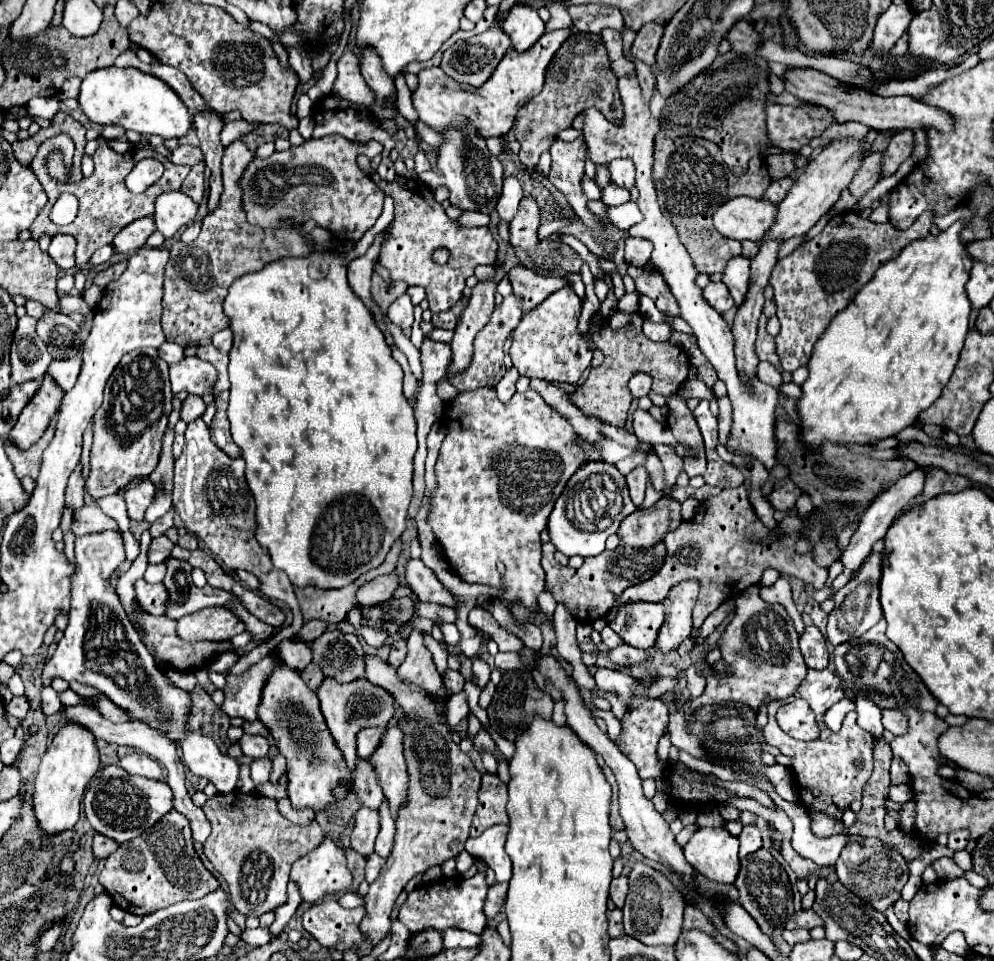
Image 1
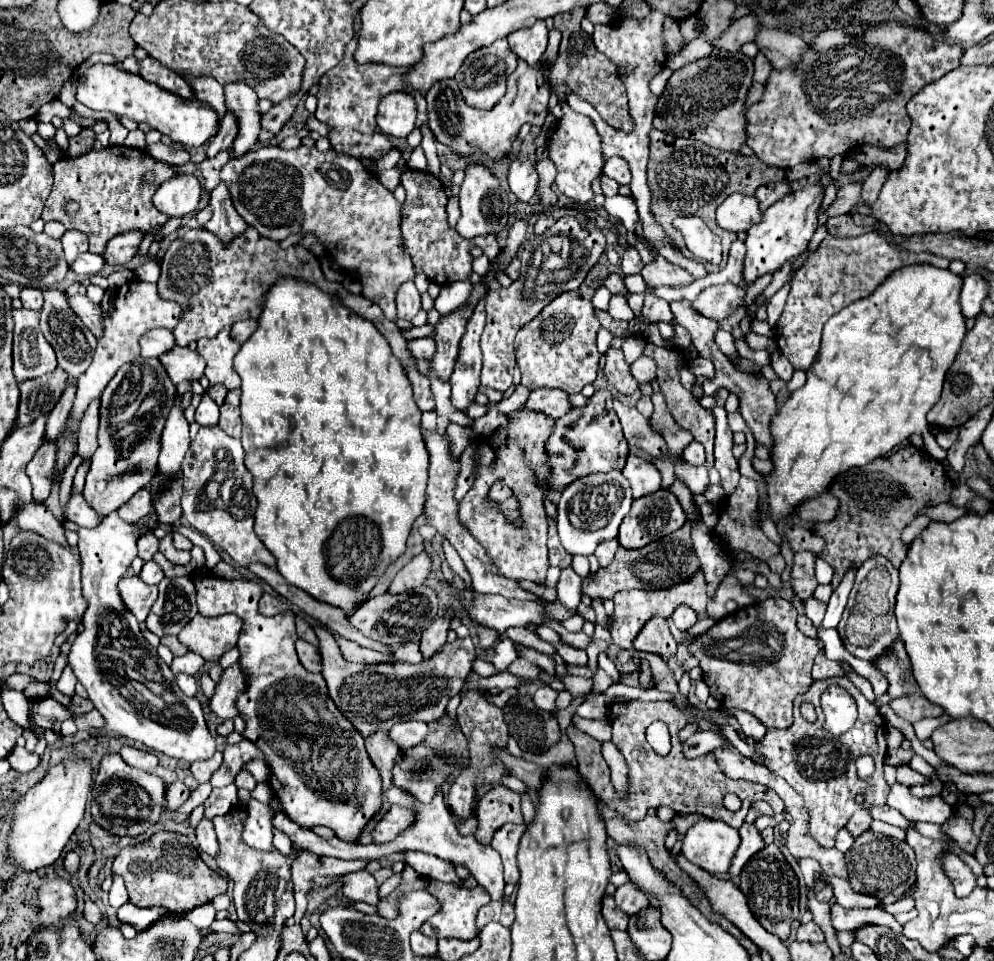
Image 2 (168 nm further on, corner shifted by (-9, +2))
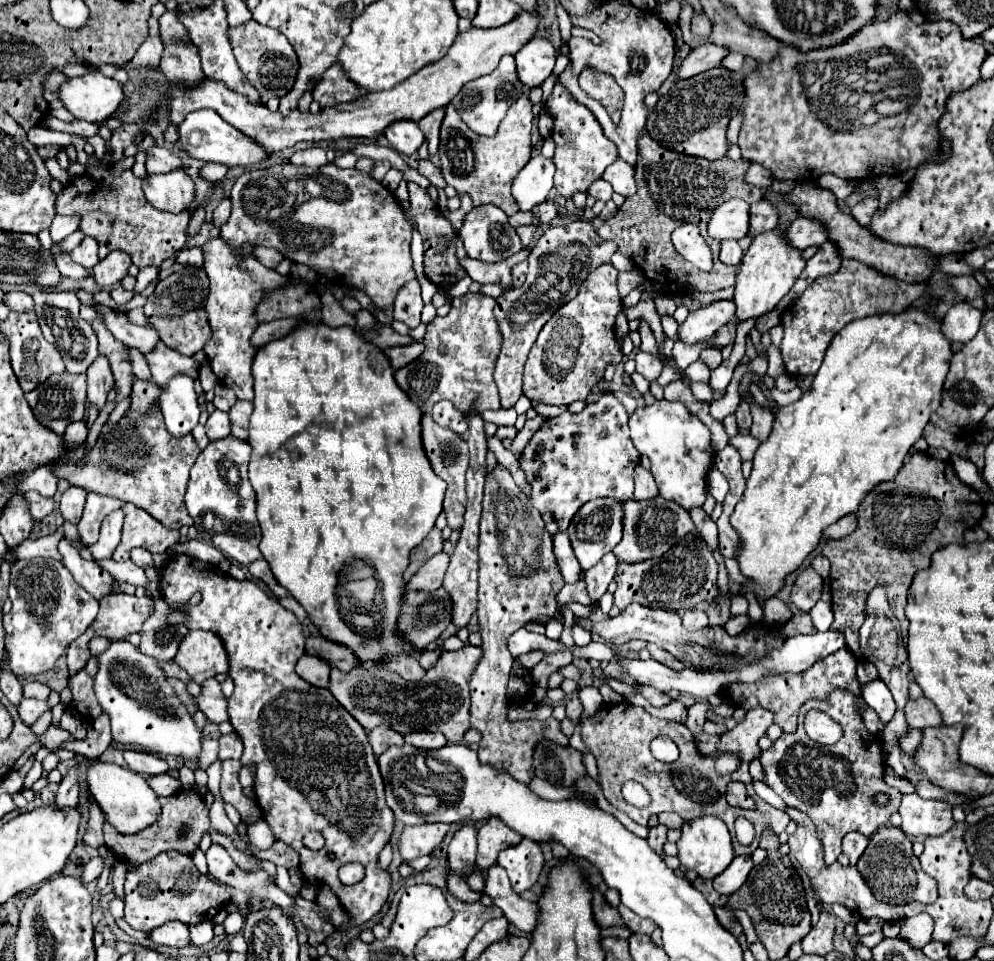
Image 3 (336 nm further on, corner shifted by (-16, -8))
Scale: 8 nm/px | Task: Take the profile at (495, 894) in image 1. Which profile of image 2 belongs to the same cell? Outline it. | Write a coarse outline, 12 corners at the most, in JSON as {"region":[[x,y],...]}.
{"region":[[491,900],[477,916],[477,932],[487,922],[497,922],[501,902]]}

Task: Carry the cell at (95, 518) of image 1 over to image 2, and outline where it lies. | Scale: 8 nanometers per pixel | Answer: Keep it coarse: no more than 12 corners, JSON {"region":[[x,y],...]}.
{"region":[[71,492],[65,518],[83,528],[95,528],[101,516],[79,492]]}

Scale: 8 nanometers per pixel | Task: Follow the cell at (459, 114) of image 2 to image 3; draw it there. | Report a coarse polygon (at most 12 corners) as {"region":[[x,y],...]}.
{"region":[[530,88],[482,136],[452,104],[442,176],[474,206],[518,212],[510,184],[532,154]]}

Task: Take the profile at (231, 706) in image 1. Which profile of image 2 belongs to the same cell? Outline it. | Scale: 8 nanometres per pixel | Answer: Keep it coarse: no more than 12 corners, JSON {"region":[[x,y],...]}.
{"region":[[239,664],[229,666],[209,698],[223,720],[239,716],[235,700],[245,690]]}

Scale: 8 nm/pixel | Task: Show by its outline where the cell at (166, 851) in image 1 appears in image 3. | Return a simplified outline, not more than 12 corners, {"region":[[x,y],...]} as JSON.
{"region":[[192,856],[126,874],[124,920],[148,932],[208,922],[230,902]]}

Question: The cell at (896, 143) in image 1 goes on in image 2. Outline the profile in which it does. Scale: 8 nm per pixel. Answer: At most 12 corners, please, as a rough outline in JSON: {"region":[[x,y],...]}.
{"region":[[873,168],[861,184],[861,202],[873,204],[889,170]]}

